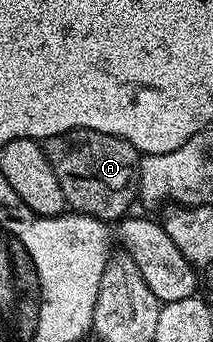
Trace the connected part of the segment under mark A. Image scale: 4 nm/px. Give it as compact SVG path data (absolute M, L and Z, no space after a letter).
M71 130L43 139L42 145L46 160L50 160L54 168L54 176L58 176L64 201L75 213L89 214L112 224L123 219L131 211L128 209L131 208L132 201L134 203L137 201L140 188L141 155L124 138L93 130Z

